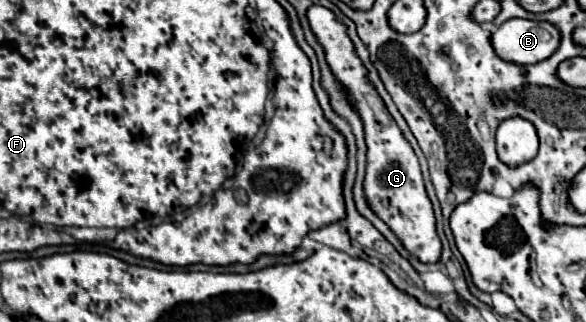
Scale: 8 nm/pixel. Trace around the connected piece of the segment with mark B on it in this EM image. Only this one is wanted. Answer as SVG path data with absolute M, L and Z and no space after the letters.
M509 19L491 35L495 53L517 65L531 65L549 59L561 43L559 29L549 21Z

